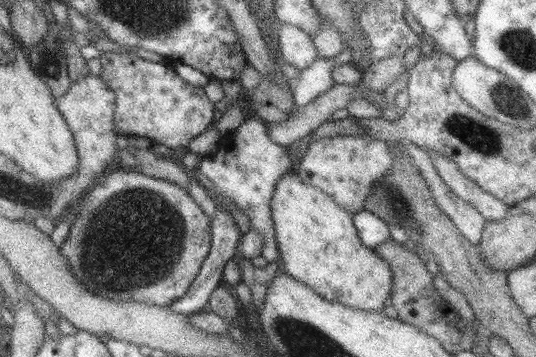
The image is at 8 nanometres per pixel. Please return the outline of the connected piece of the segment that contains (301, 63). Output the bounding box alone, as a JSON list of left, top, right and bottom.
[277,23,318,69]

